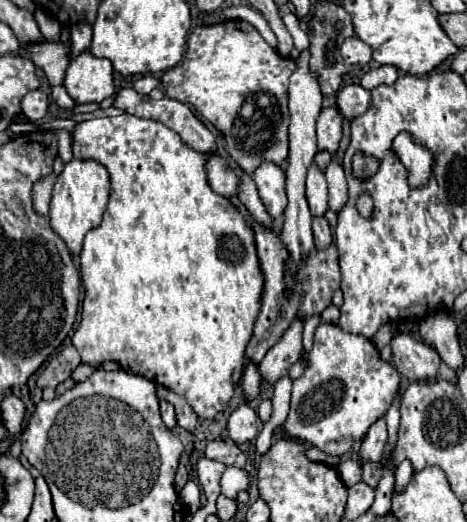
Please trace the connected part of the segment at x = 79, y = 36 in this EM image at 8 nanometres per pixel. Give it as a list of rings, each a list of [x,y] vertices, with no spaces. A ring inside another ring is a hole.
[[[77,23],[71,27],[71,47],[69,47],[69,59],[75,59],[79,53],[87,51],[91,45],[91,25]]]

